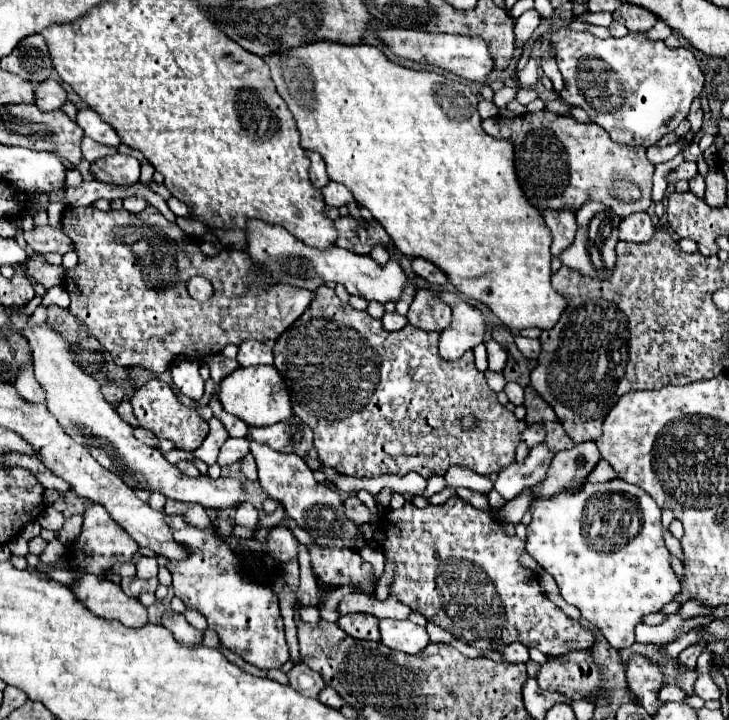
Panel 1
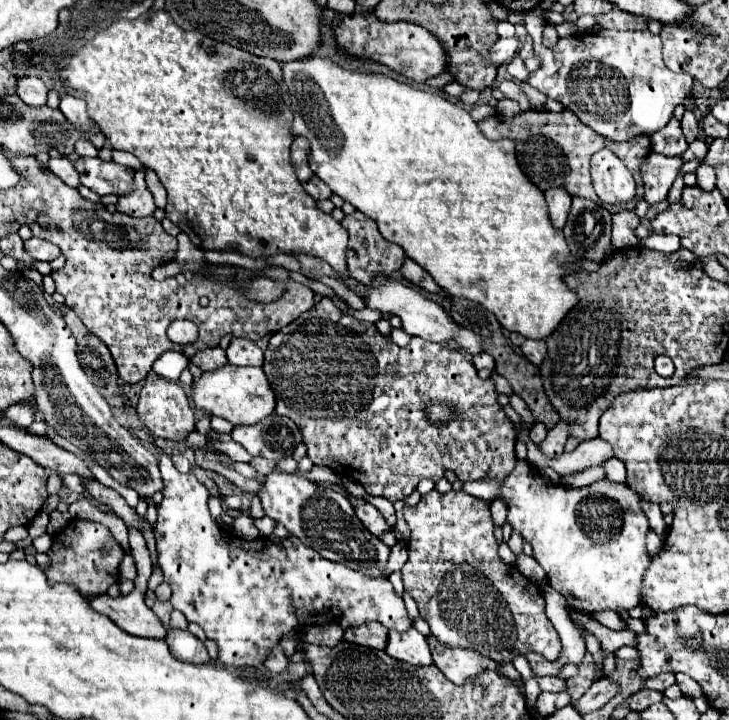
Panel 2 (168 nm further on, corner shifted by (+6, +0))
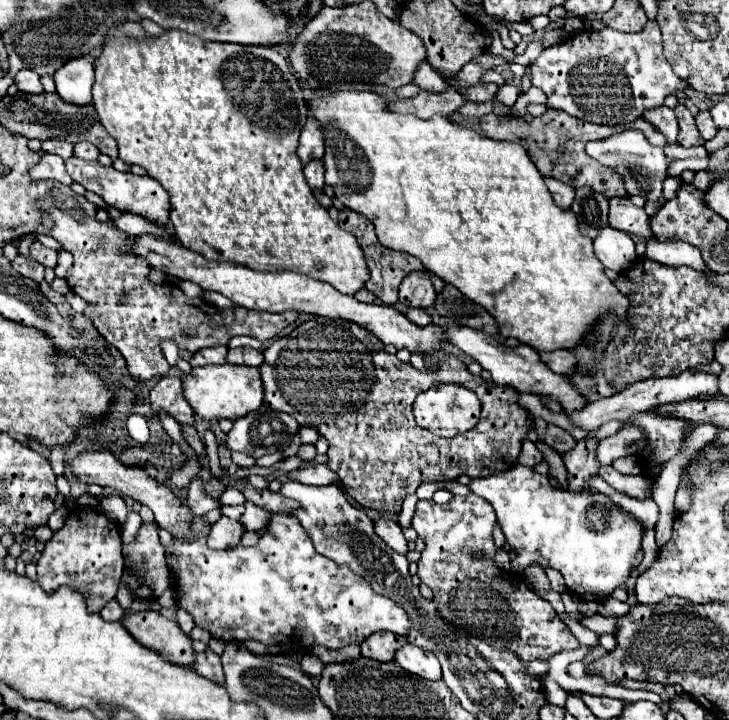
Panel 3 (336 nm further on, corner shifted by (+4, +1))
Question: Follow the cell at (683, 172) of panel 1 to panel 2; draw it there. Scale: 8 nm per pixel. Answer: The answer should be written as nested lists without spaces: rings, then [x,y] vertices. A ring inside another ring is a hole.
[[[650,151],[640,165],[642,181],[644,181],[644,201],[648,205],[666,201],[666,195],[680,171],[680,157],[666,157],[662,153]]]

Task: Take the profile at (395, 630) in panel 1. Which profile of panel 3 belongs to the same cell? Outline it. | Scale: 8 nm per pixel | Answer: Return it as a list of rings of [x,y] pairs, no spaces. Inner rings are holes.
[[[410,642],[404,644],[398,652],[396,652],[396,662],[412,672],[412,674],[418,674],[422,678],[428,678],[428,680],[438,680],[442,676],[442,670],[440,670],[440,662],[438,658],[434,656],[434,652],[430,650],[424,650],[420,646],[412,646]]]

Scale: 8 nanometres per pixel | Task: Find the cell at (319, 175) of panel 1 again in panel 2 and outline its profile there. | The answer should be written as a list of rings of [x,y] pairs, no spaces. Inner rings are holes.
[[[296,137],[294,145],[292,145],[292,165],[302,183],[306,183],[306,179],[310,179],[314,175],[312,169],[308,167],[308,155],[310,155],[310,143],[304,137]]]

